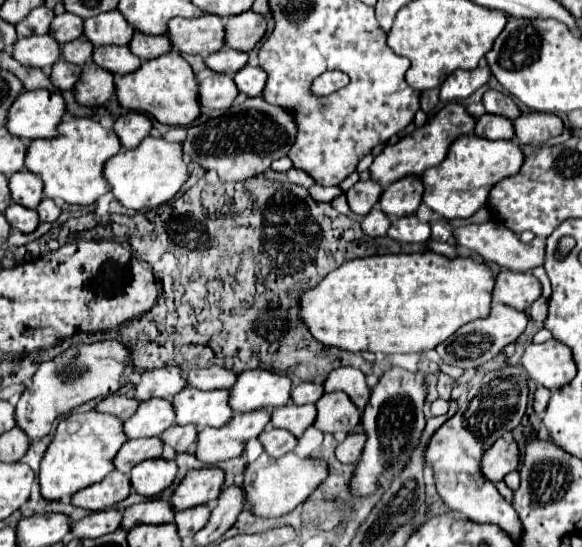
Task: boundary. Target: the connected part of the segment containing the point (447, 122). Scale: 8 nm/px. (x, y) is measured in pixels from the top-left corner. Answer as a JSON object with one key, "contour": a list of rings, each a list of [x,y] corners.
{"contour":[[[447,103],[441,111],[437,111],[431,117],[431,123],[425,123],[423,127],[415,129],[411,135],[405,135],[403,139],[399,139],[393,145],[385,145],[385,149],[375,157],[375,161],[369,169],[371,179],[375,179],[383,189],[387,189],[391,183],[401,179],[403,175],[411,175],[411,173],[421,175],[423,171],[437,167],[445,159],[451,143],[461,135],[473,133],[473,127],[475,127],[475,117],[469,115],[469,111],[463,105]]]}

